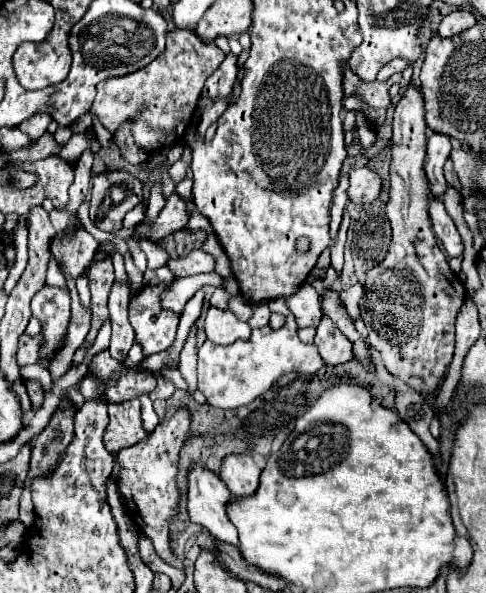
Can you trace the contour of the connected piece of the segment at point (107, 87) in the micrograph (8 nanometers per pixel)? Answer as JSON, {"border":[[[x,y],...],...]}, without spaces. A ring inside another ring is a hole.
{"border":[[[170,31],[166,35],[164,53],[158,55],[158,59],[154,59],[150,65],[126,77],[110,77],[98,83],[98,95],[90,113],[96,113],[110,133],[112,127],[120,127],[122,121],[130,117],[136,119],[132,127],[134,141],[150,153],[170,147],[182,139],[192,113],[198,107],[206,79],[220,67],[224,57],[226,55],[220,47],[214,43],[202,43],[192,31]],[[144,103],[148,103],[148,109],[138,113]]]}

